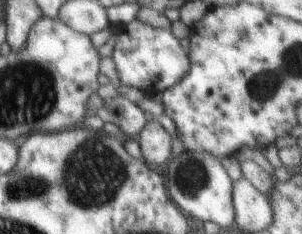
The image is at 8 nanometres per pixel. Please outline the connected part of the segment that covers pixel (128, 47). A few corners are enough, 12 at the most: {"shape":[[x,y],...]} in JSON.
{"shape":[[118,26],[112,58],[121,86],[151,96],[187,76],[171,31]]}

